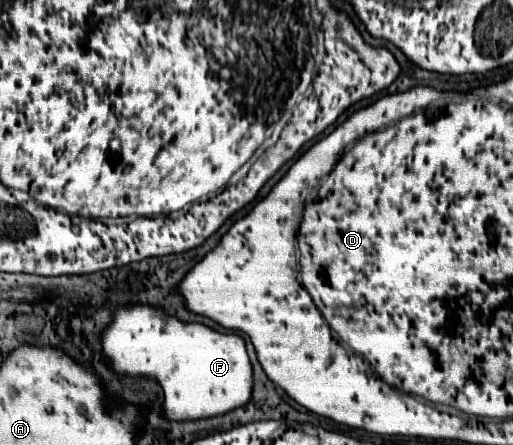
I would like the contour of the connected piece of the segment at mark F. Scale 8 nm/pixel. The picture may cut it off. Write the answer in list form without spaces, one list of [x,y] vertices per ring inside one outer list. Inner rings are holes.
[[[116,308],[114,322],[102,332],[102,352],[120,374],[156,378],[164,390],[164,416],[170,420],[218,416],[250,400],[252,366],[240,336],[220,334],[202,324],[164,320],[154,308]]]

